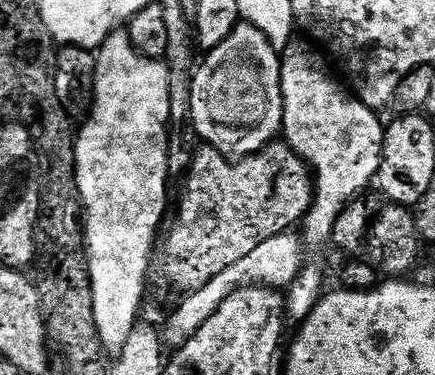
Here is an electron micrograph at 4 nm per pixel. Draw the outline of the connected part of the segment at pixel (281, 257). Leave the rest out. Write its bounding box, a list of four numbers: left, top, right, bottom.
[165,231,305,347]

